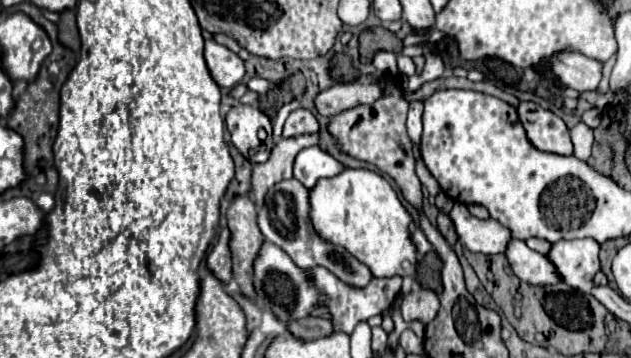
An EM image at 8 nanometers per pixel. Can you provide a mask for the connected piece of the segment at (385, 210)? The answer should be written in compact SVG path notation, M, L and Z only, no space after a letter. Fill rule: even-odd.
M345 169L337 177L319 179L315 189L309 191L309 199L311 199L311 221L315 231L323 239L345 247L353 257L365 263L375 277L395 277L395 275L407 277L417 273L417 247L411 239L413 217L401 205L397 191L383 175L369 169Z

